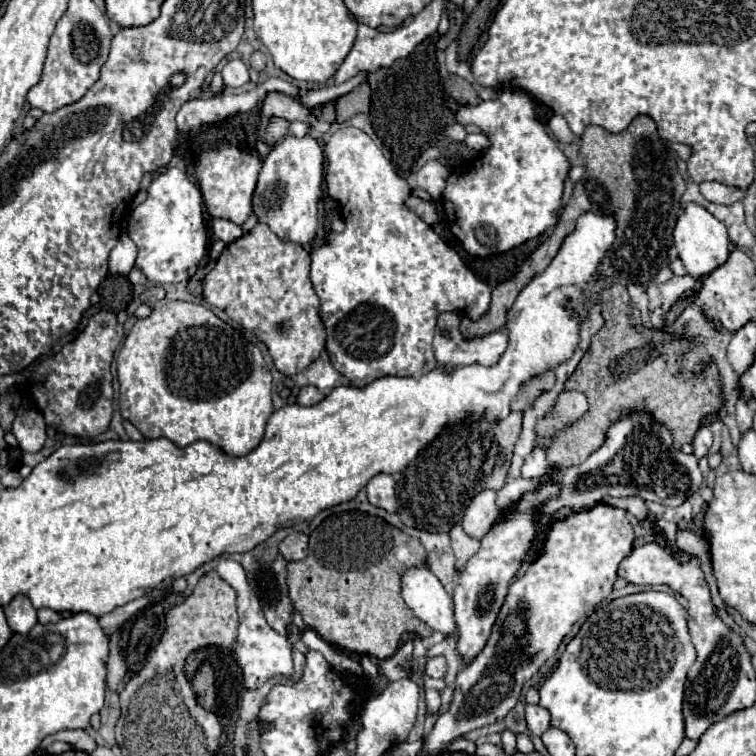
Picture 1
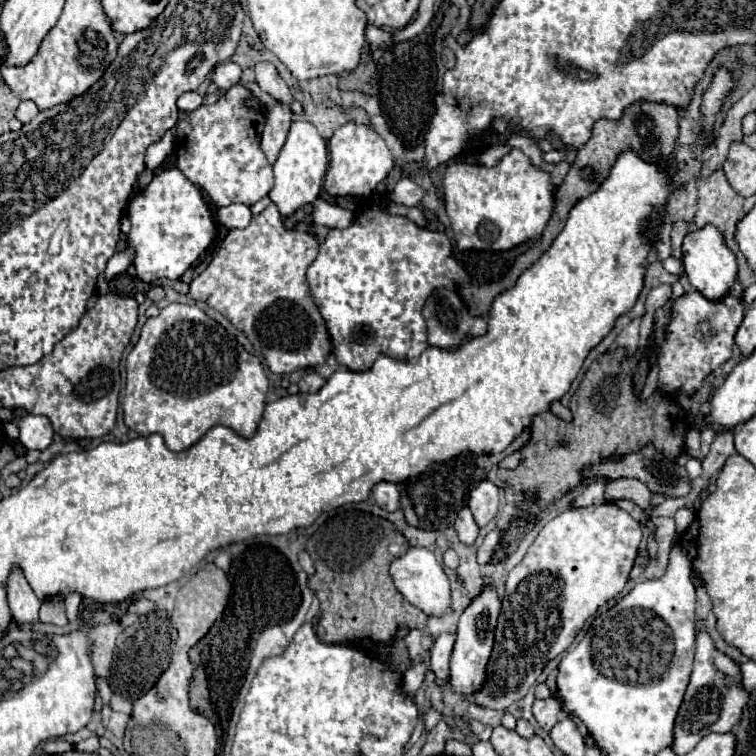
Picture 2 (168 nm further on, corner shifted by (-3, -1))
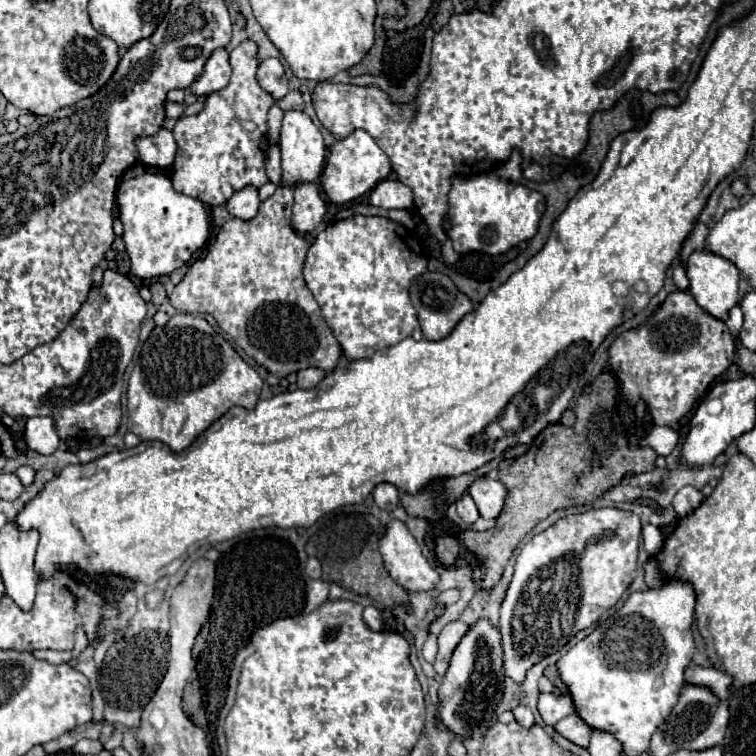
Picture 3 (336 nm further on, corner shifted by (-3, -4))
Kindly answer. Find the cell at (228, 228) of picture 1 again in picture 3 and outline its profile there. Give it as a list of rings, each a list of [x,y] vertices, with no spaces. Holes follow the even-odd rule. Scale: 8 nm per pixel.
[[[246,186],[240,192],[234,192],[232,198],[226,202],[226,208],[232,216],[242,218],[242,220],[250,220],[256,216],[260,206],[260,198],[258,198],[258,188],[256,186]]]

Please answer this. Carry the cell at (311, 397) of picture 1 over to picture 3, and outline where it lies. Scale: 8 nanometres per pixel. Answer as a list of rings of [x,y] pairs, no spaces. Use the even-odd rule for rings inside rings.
[[[304,368],[304,370],[300,370],[298,372],[298,388],[304,388],[304,390],[308,390],[308,388],[316,388],[316,384],[320,384],[320,380],[324,378],[324,370],[320,370],[320,368]]]

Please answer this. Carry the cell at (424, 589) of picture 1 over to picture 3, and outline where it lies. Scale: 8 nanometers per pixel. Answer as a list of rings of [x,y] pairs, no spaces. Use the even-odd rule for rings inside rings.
[[[390,520],[378,550],[390,576],[404,588],[414,592],[432,590],[438,584],[438,572],[424,558],[416,538],[400,520]]]

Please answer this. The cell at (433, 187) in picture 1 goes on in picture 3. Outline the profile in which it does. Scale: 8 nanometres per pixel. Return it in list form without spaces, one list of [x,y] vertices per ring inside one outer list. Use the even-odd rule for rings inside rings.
[[[386,178],[380,184],[376,184],[376,188],[372,188],[368,200],[370,204],[386,208],[386,210],[412,208],[412,190],[400,180]]]

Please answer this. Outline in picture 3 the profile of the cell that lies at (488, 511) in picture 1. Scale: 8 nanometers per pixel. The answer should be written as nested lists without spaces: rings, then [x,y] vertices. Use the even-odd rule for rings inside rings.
[[[486,476],[476,478],[470,486],[470,494],[482,518],[498,518],[506,500],[506,488],[500,480],[490,480]]]

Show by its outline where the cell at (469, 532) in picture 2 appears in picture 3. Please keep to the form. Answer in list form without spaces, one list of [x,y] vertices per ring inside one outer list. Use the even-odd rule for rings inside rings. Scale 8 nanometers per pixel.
[[[464,492],[464,496],[456,502],[456,506],[458,506],[458,516],[466,524],[472,524],[472,522],[476,522],[480,518],[478,508],[476,508],[476,504],[474,504],[474,500],[472,500],[472,496],[468,492]]]

